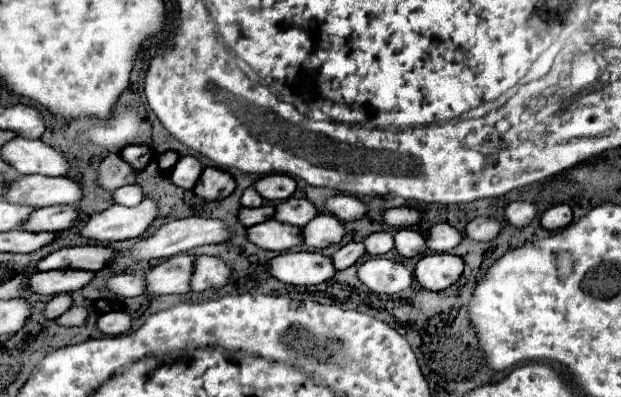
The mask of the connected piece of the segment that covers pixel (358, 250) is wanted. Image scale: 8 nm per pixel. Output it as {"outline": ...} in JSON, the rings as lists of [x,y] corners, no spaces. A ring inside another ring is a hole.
{"outline":[[[348,243],[332,255],[332,263],[334,263],[336,271],[342,271],[342,269],[354,265],[360,257],[364,257],[364,253],[366,253],[366,249],[362,243]]]}

